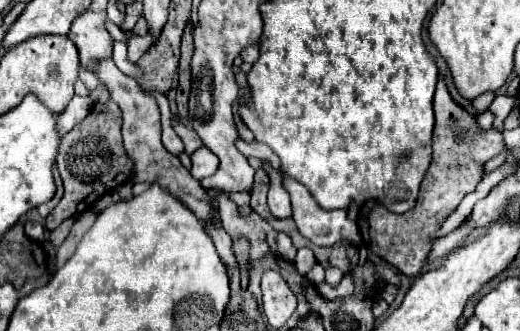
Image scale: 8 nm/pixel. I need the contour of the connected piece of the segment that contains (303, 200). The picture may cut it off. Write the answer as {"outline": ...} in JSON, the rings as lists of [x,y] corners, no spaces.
{"outline":[[[288,175],[282,177],[282,187],[290,193],[292,217],[298,225],[298,231],[314,245],[334,245],[342,239],[360,245],[358,227],[346,217],[344,209],[324,211],[314,201],[310,191]]]}

